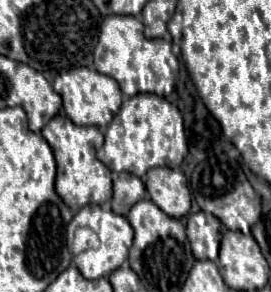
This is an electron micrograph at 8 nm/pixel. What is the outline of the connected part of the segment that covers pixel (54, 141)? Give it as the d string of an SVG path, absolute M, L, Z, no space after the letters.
M57 115L43 127L41 135L53 149L53 155L57 161L55 189L59 197L69 205L69 209L77 213L81 205L89 205L89 203L105 205L111 199L111 171L95 155L97 149L101 147L103 133L93 125L79 127L69 117Z

